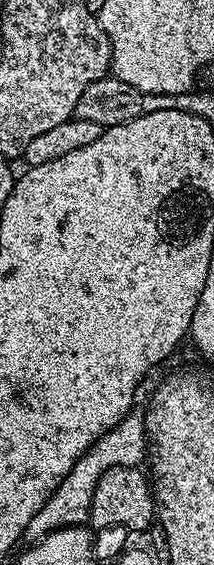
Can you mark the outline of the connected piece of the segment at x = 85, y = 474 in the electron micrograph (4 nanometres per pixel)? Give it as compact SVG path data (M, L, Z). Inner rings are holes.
M128 417L122 419L118 427L106 431L79 458L77 465L73 465L73 469L69 469L65 481L61 481L61 485L57 485L57 489L51 494L49 501L45 501L45 505L29 521L26 538L31 541L38 541L44 539L49 533L60 531L66 527L84 526L91 517L93 489L97 489L97 481L101 481L104 473L114 467L139 467L147 454L147 430L142 418Z

